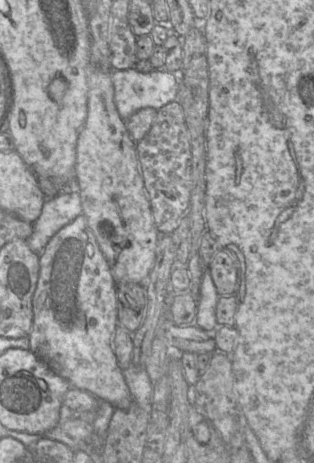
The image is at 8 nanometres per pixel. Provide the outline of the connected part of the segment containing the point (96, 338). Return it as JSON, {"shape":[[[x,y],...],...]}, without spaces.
{"shape":[[[83,214],[60,229],[40,255],[39,279],[32,306],[34,316],[28,336],[29,350],[72,387],[109,402],[115,409],[131,407],[133,398],[114,353],[114,333],[118,325],[117,284]]]}

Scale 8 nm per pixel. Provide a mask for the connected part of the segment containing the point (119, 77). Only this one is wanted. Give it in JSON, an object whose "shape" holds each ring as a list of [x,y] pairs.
{"shape":[[[135,68],[112,70],[114,102],[119,115],[128,120],[143,108],[159,110],[178,100],[179,78],[166,69],[141,73]]]}

